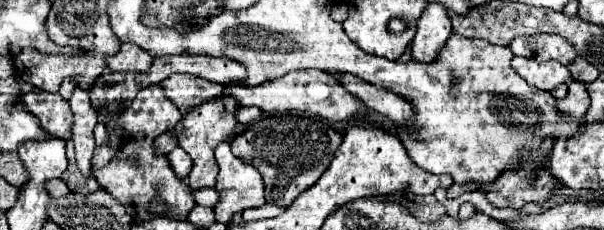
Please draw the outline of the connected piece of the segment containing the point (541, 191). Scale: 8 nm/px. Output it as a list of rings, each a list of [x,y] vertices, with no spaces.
[[[547,138],[537,152],[531,152],[523,158],[523,166],[519,170],[509,170],[491,184],[453,184],[447,190],[447,198],[459,198],[465,190],[485,190],[487,200],[497,208],[523,208],[523,204],[527,204],[527,202],[543,204],[545,200],[551,198],[555,182],[557,182],[547,170],[543,170],[543,160],[549,156],[551,148],[553,148],[553,140]]]

